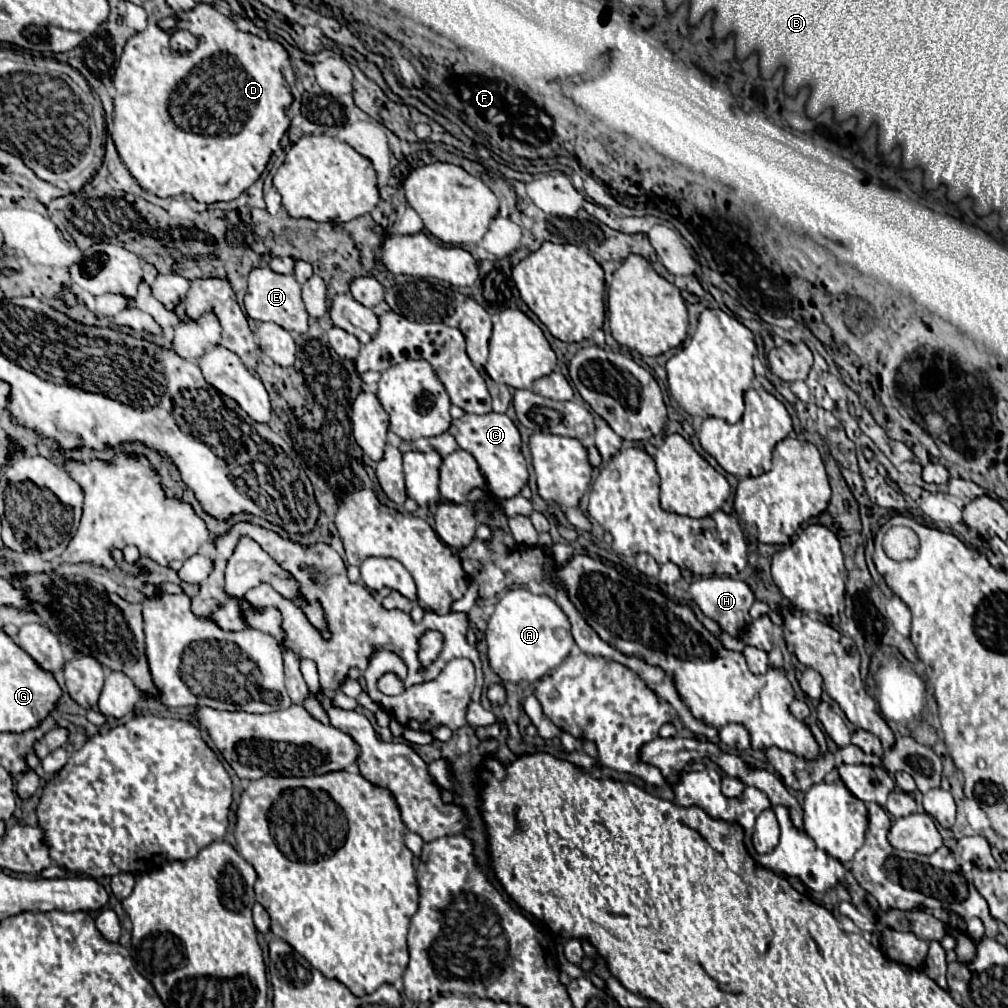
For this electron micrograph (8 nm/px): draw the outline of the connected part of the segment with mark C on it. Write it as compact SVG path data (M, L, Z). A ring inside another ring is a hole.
M488 412L484 416L464 414L462 418L452 420L448 432L456 438L456 442L458 442L458 446L462 450L470 452L476 458L482 474L486 474L488 494L490 494L492 500L474 502L476 510L486 510L486 512L492 514L500 502L520 494L520 490L528 482L528 470L526 470L524 456L520 452L518 428L516 428L516 424L506 414L496 414L496 412Z

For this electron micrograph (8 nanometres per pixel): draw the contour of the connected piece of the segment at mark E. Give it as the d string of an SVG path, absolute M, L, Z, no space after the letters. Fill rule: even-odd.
M254 268L248 276L248 290L244 296L246 316L262 322L274 322L288 332L304 334L308 330L308 314L300 296L300 284L294 276L274 274L270 268Z

